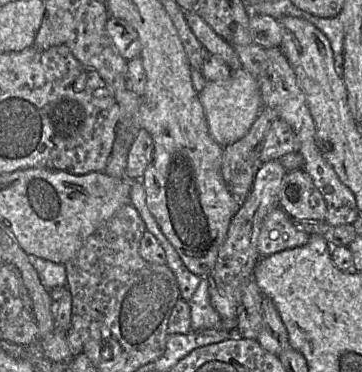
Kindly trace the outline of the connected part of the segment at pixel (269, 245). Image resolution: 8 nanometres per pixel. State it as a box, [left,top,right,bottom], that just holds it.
[258,206,310,257]

